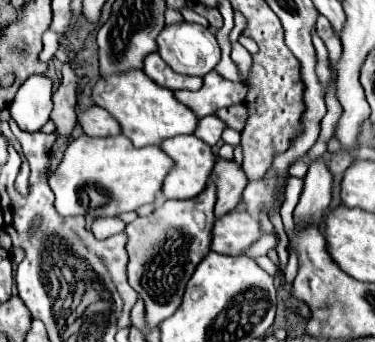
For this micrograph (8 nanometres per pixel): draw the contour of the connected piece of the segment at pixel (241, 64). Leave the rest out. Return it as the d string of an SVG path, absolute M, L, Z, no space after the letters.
M233 43L233 45L231 45L231 59L233 59L235 65L239 67L241 77L243 77L243 81L245 81L245 79L247 79L247 71L249 71L249 67L251 67L251 55L249 55L249 51L247 51L245 47L241 47L239 43Z

